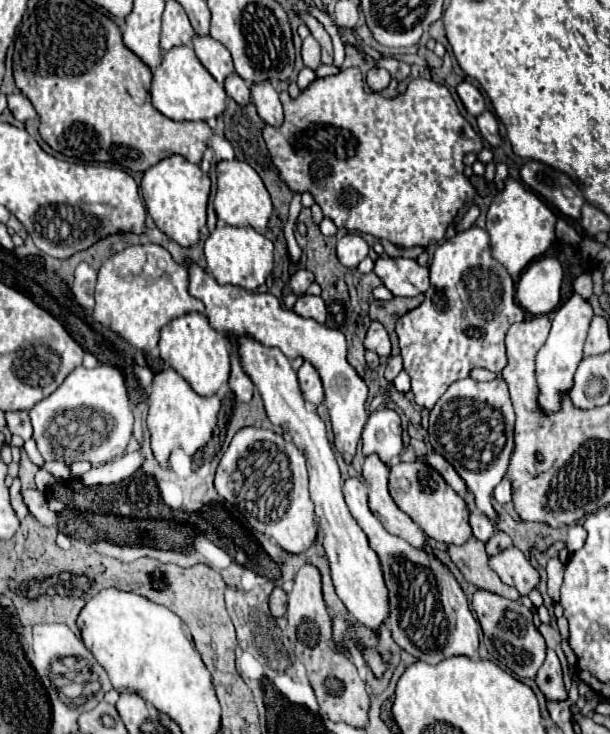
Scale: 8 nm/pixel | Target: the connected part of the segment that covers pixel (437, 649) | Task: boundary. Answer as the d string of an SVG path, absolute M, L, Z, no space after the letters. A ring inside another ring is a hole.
M348 477L342 485L346 505L362 531L368 535L372 549L378 553L384 579L390 593L390 619L386 621L394 641L430 665L436 665L452 655L464 655L468 659L478 657L478 623L470 613L468 601L460 589L460 583L428 551L414 549L408 541L390 535L382 523L368 509L368 491L358 477Z

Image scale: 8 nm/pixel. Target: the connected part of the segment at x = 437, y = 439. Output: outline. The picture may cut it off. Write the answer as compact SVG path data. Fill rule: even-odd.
M462 379L448 387L448 391L438 399L430 411L428 439L448 463L460 473L468 489L476 495L476 507L492 523L498 523L498 513L490 503L494 487L502 481L514 435L514 407L508 395L508 385L504 379L478 383L474 379Z

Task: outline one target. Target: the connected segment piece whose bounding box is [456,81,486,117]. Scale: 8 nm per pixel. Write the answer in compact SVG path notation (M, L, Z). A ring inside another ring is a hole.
M462 81L462 83L456 87L456 93L458 93L458 97L462 99L462 103L464 103L464 107L466 107L466 111L468 111L470 115L478 117L478 115L486 109L486 107L484 107L484 97L482 97L482 93L480 93L472 83Z

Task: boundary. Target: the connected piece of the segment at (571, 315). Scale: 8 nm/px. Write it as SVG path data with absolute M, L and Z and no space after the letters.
M574 293L562 307L558 307L554 311L548 341L536 355L536 379L538 379L538 387L540 387L538 401L540 401L540 409L544 409L544 413L556 411L560 407L560 393L562 391L568 393L572 387L572 377L582 359L584 339L586 339L592 315L594 315L592 305L586 299L582 299L578 293Z

